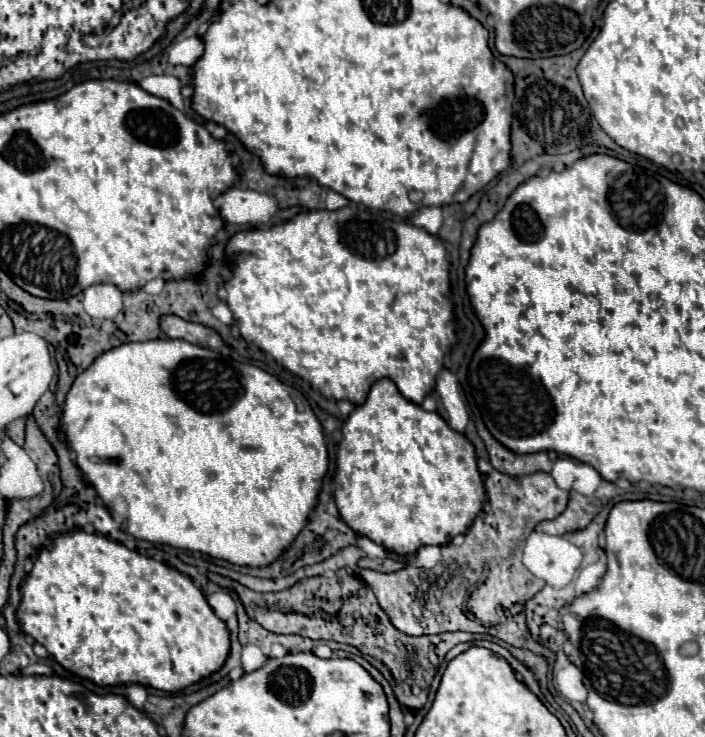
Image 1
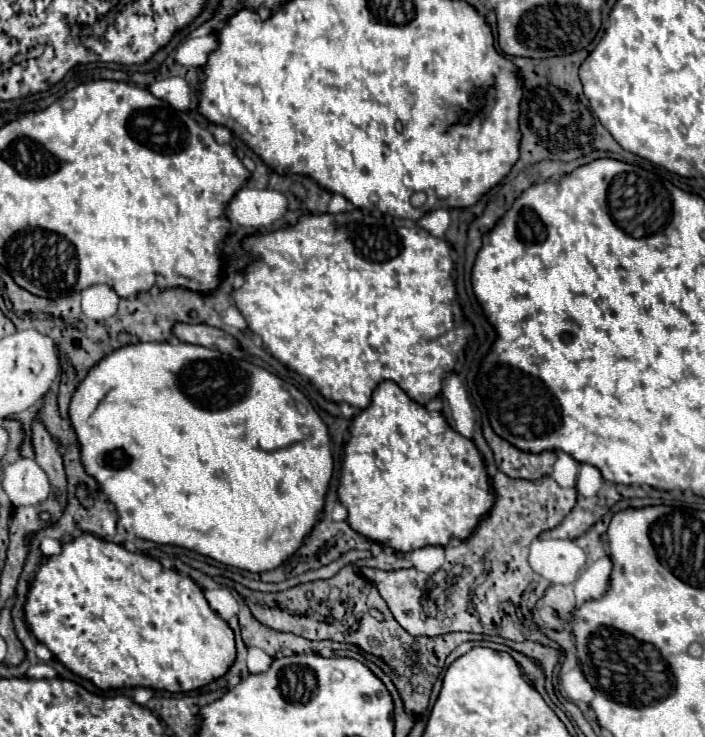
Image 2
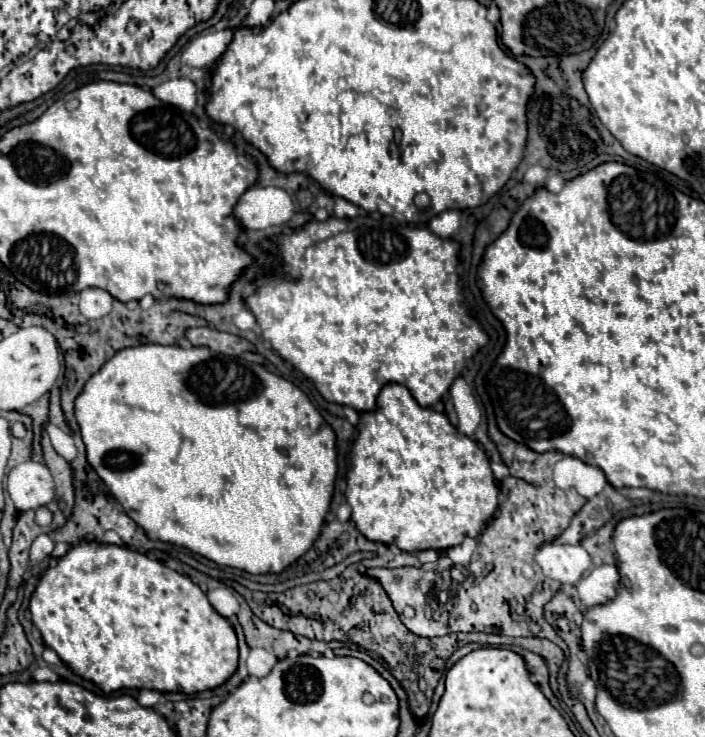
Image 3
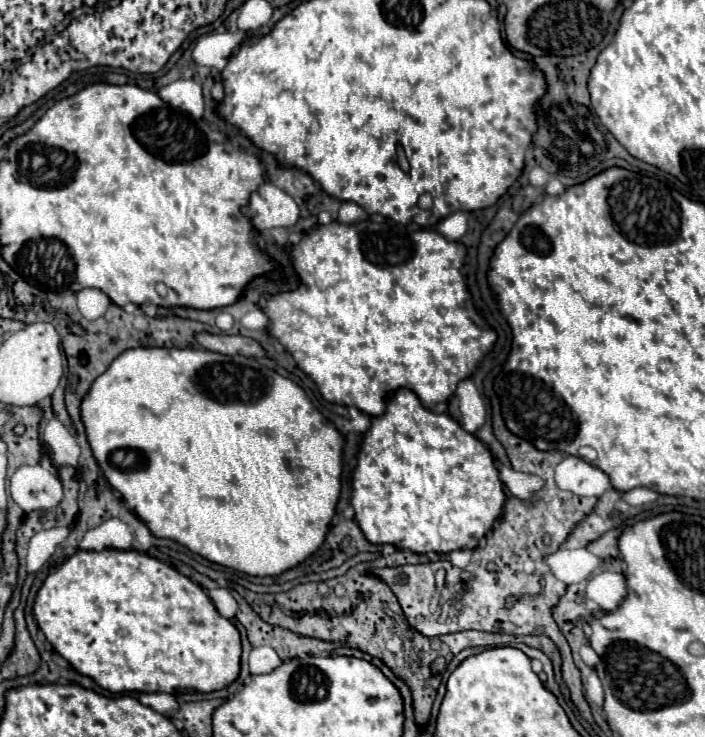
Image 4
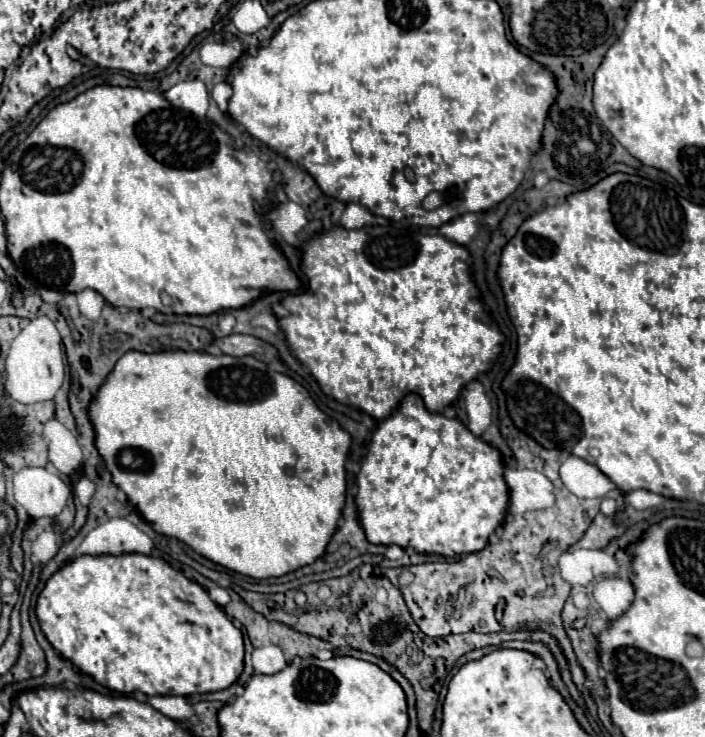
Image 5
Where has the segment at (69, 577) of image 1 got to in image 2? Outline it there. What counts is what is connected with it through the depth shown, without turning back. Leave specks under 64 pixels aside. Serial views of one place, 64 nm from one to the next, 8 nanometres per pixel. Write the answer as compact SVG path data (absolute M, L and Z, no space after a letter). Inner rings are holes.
M92 534L64 542L62 552L48 556L34 574L28 590L26 620L32 634L68 670L92 680L98 688L154 688L166 692L190 692L228 672L234 662L234 632L206 602L202 590L188 576L164 568L158 560L128 552L124 546Z

